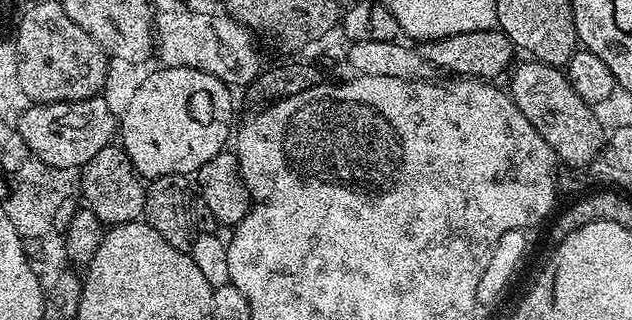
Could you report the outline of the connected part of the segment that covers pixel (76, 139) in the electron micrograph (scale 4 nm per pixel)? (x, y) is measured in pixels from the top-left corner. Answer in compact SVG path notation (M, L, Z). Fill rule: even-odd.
M98 95L89 97L88 100L58 101L56 104L41 104L37 109L25 109L18 117L17 127L21 138L25 138L28 153L51 168L82 169L83 165L89 162L89 158L97 154L97 150L108 147L112 143L117 132L116 113L111 113L110 106L103 99L102 95Z

